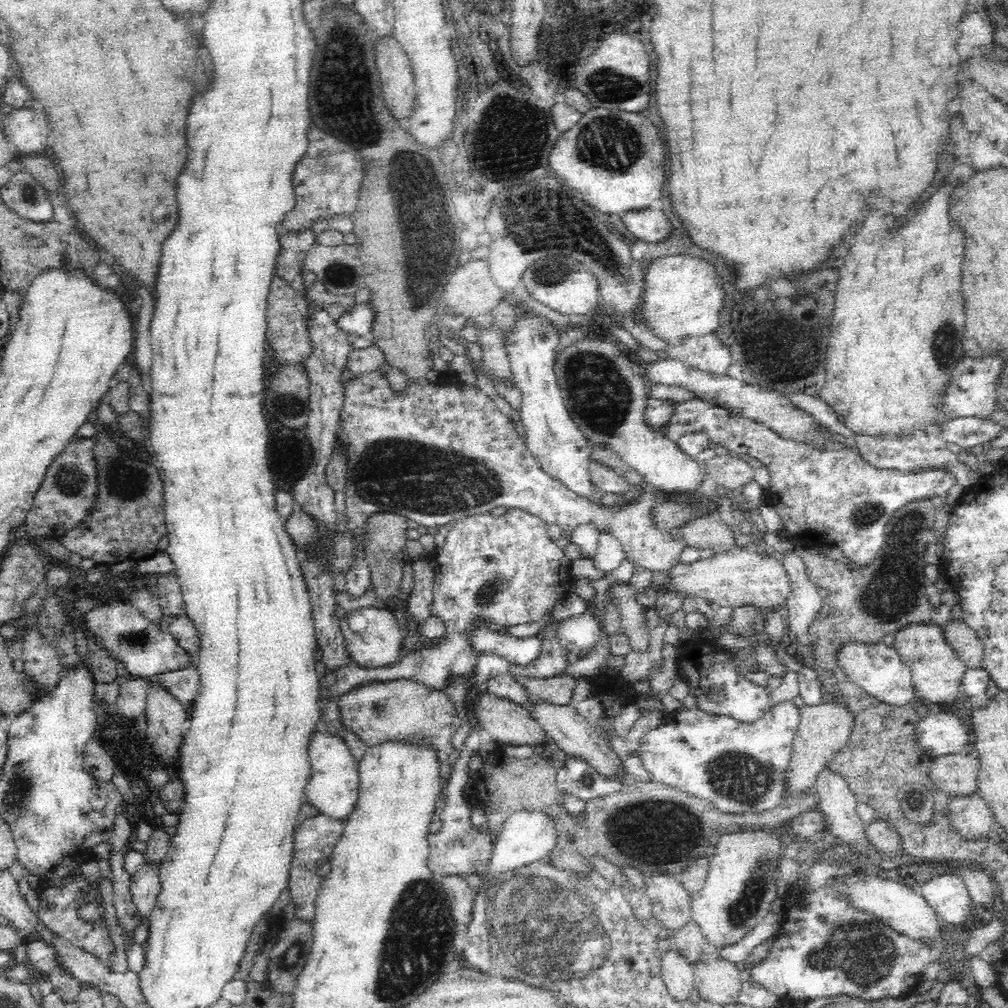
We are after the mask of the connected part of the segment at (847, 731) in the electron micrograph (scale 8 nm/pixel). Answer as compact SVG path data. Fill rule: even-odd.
M832 694L826 695L818 704L804 704L800 708L801 717L799 720L799 729L796 734L793 757L792 776L788 782L788 794L796 789L803 789L814 785L816 775L820 769L829 764L836 751L839 751L850 738L854 730L856 715L850 709L850 705L840 696Z

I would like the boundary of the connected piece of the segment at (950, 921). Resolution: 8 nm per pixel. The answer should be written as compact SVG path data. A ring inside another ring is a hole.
M957 872L924 880L924 898L944 924L962 926L971 914L971 896Z

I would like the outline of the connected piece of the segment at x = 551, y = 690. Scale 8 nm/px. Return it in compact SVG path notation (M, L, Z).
M558 675L552 678L518 678L535 695L551 704L576 706L574 690L577 678L571 675Z

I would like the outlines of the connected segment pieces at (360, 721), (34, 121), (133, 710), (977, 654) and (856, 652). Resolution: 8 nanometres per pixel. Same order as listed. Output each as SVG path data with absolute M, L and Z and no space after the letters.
M406 678L367 685L344 694L341 696L341 709L346 725L352 727L352 731L358 733L367 745L380 739L402 737L432 741L438 750L442 750L448 748L461 724L446 692L430 690L424 684Z
M13 108L8 114L3 115L2 125L4 125L4 133L9 136L14 150L17 154L34 154L50 148L48 144L48 122L44 118L44 114L38 110L31 108Z
M132 676L119 686L119 696L115 705L115 714L134 720L145 713L146 690L148 682L145 677Z
M962 617L948 620L943 626L943 634L956 657L960 658L966 667L982 667L984 660L982 638Z
M882 641L844 642L834 654L834 664L841 669L844 679L859 683L869 694L880 698L883 702L896 703L896 705L915 702L917 694L911 679L911 670L900 659L894 648L886 646Z

